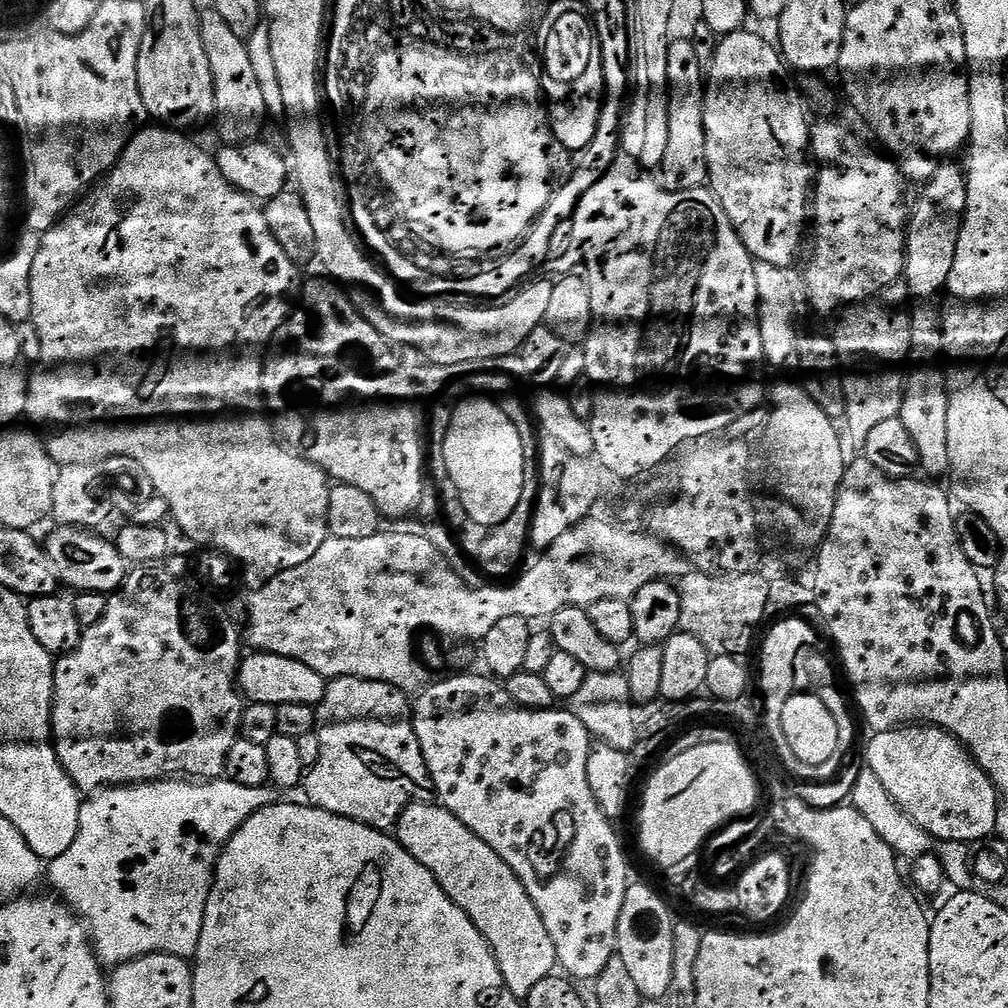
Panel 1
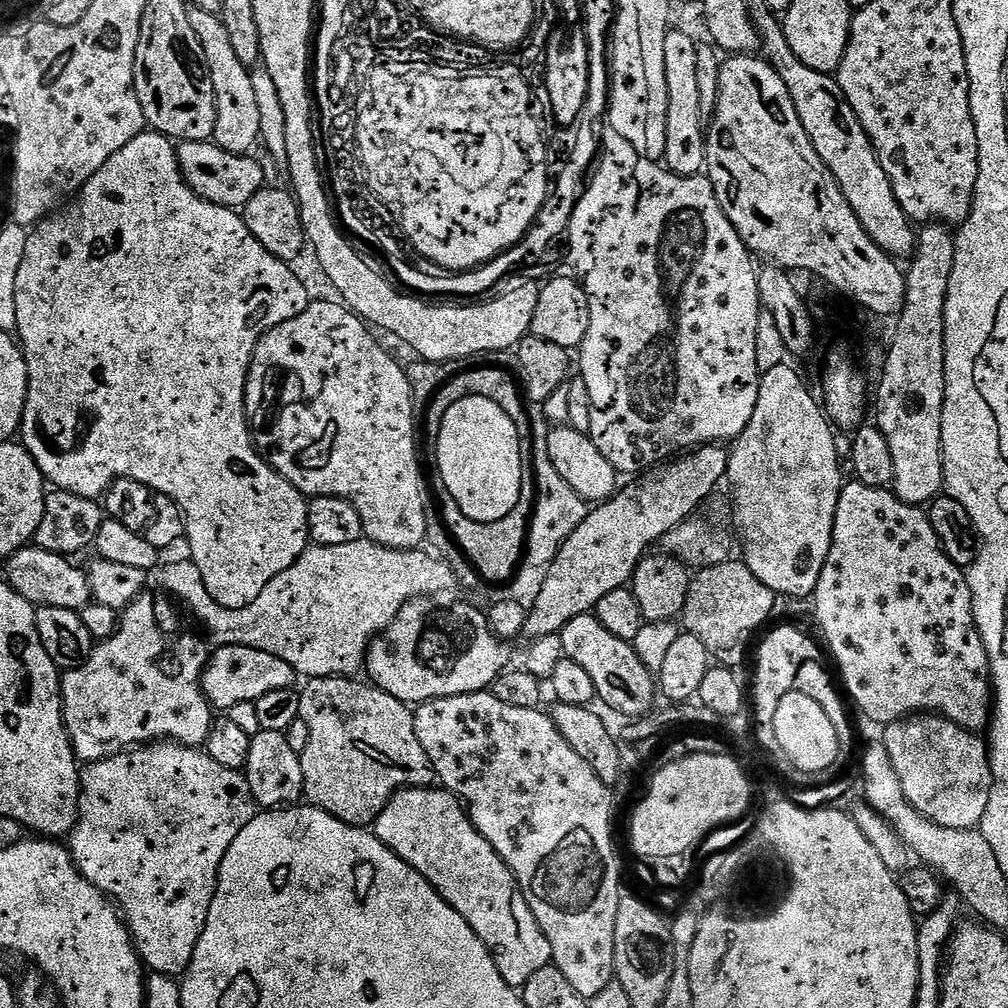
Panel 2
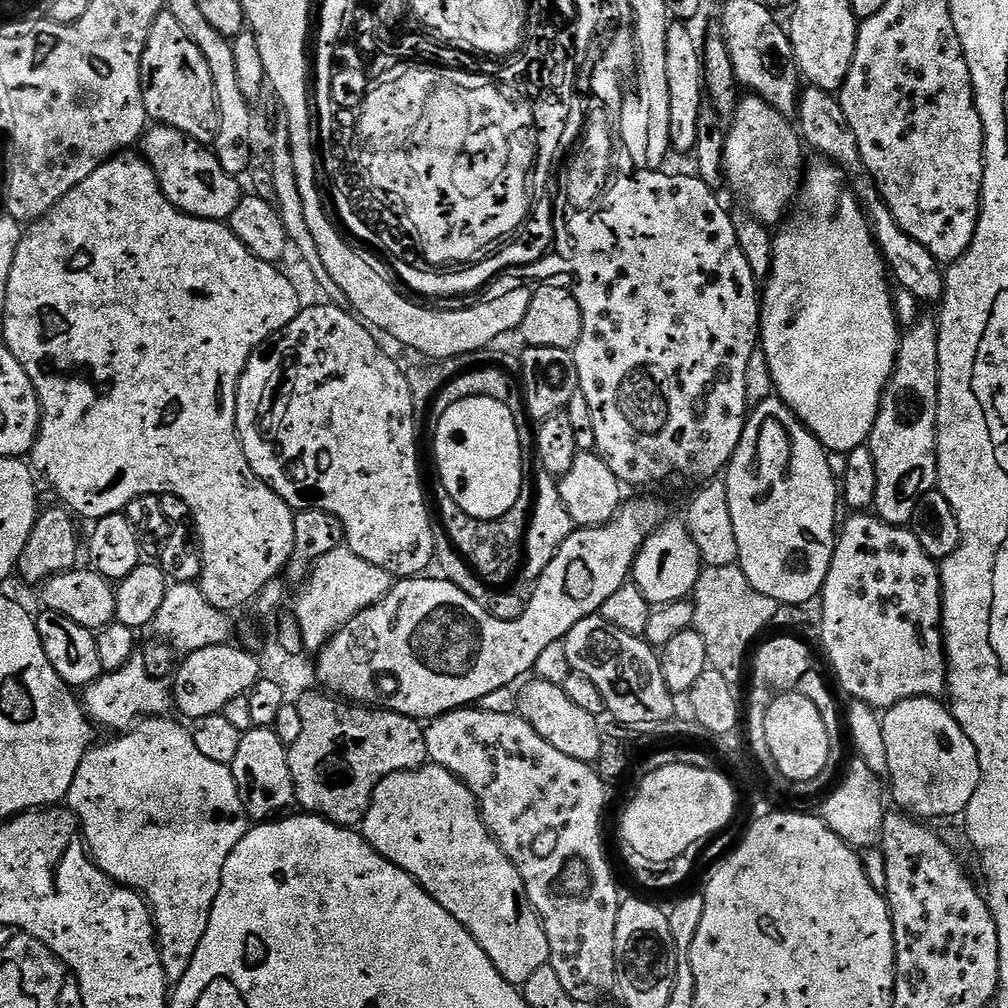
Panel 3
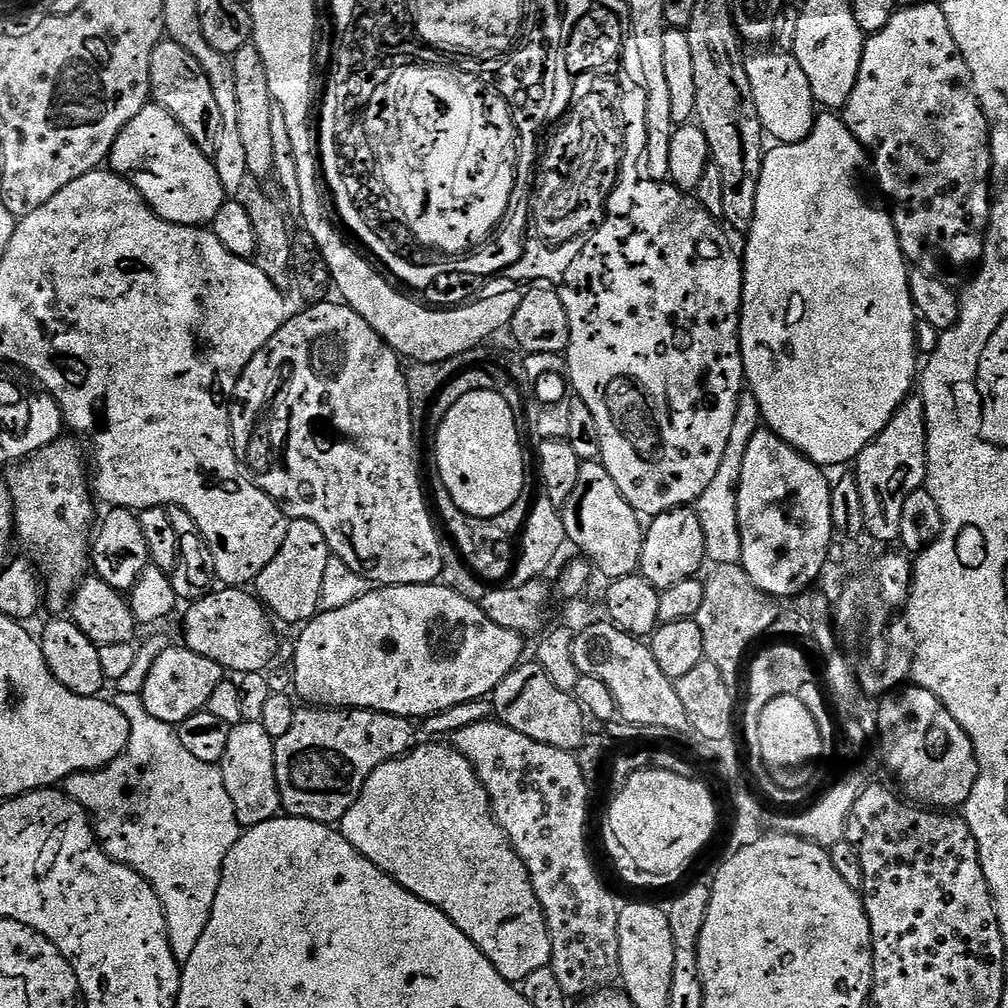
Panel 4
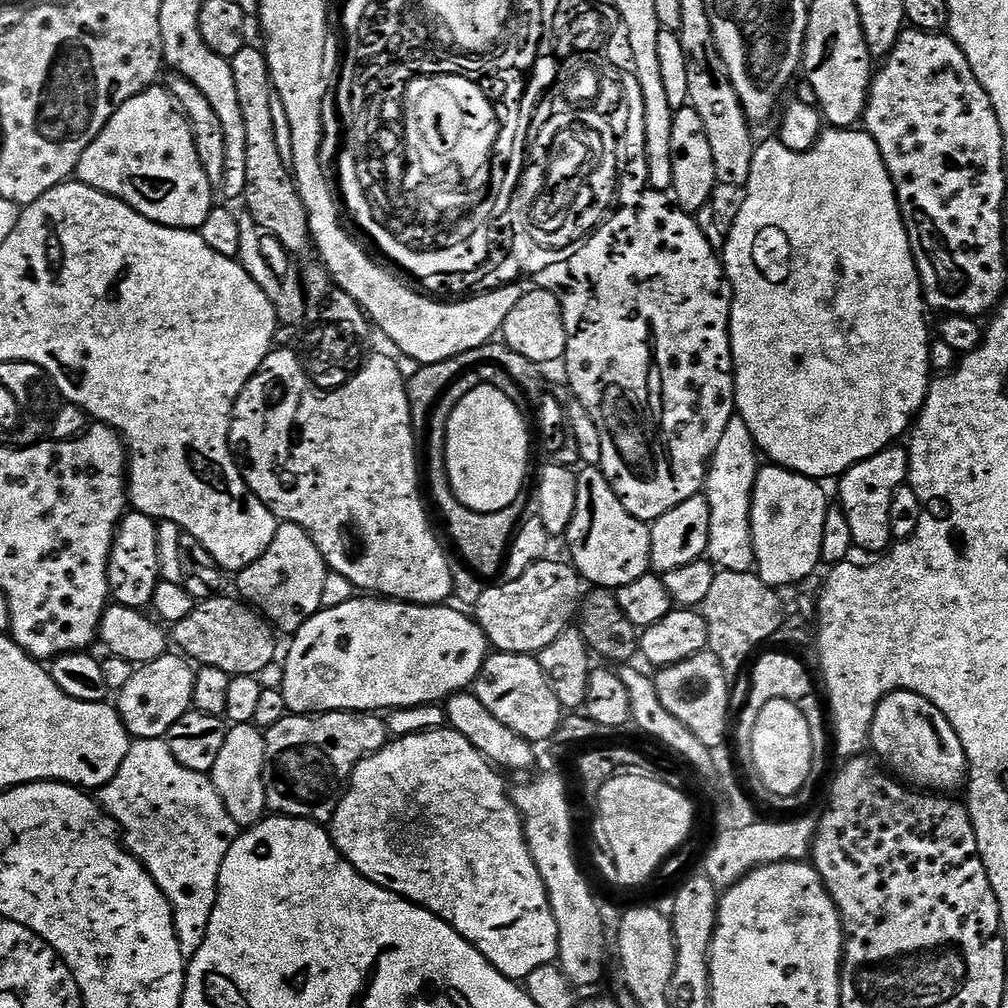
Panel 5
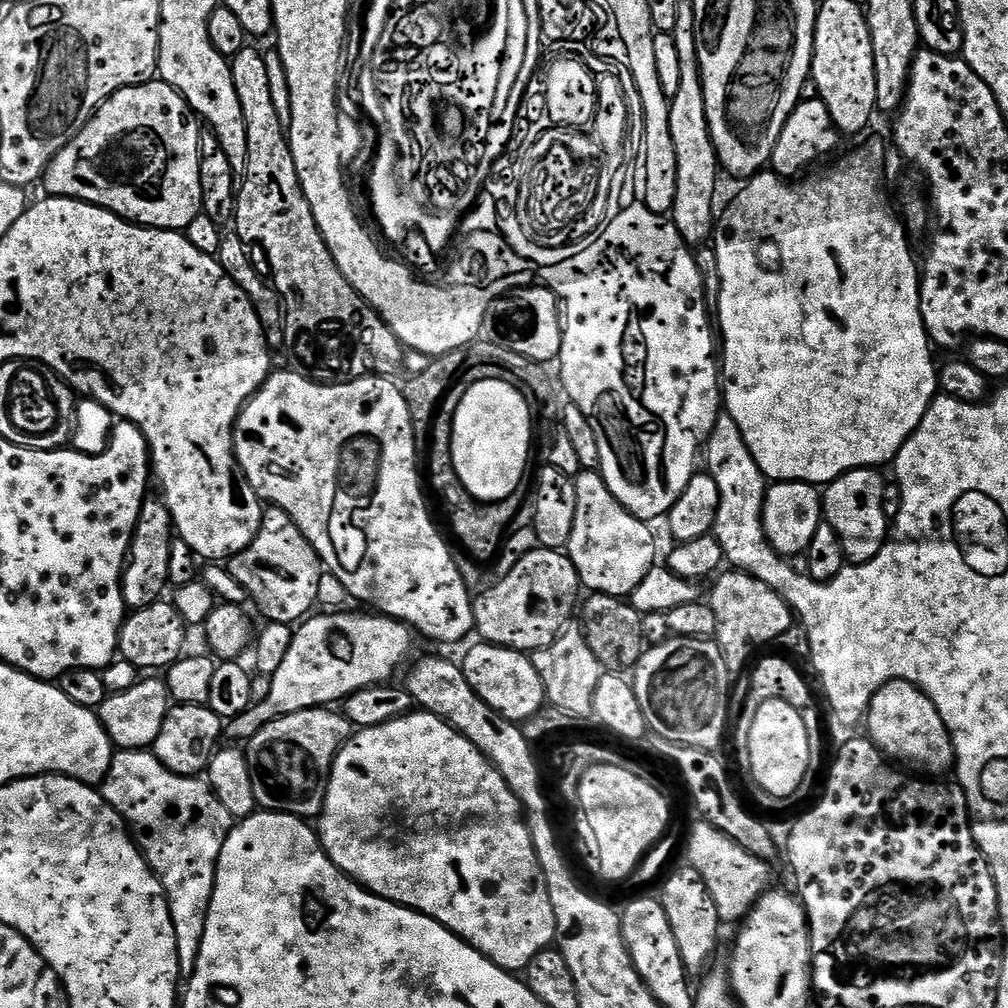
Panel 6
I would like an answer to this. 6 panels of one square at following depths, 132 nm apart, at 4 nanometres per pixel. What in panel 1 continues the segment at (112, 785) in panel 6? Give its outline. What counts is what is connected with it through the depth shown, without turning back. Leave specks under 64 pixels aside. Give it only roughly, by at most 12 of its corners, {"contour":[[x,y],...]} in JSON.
{"contour":[[273,789],[91,793],[46,880],[101,965],[191,961],[216,860]]}

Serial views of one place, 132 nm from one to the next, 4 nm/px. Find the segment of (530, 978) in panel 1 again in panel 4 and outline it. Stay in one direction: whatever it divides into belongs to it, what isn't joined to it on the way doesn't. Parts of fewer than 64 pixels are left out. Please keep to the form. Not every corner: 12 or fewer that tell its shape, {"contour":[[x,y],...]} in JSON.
{"contour":[[451,743],[338,830],[502,978],[552,963],[530,874]]}

